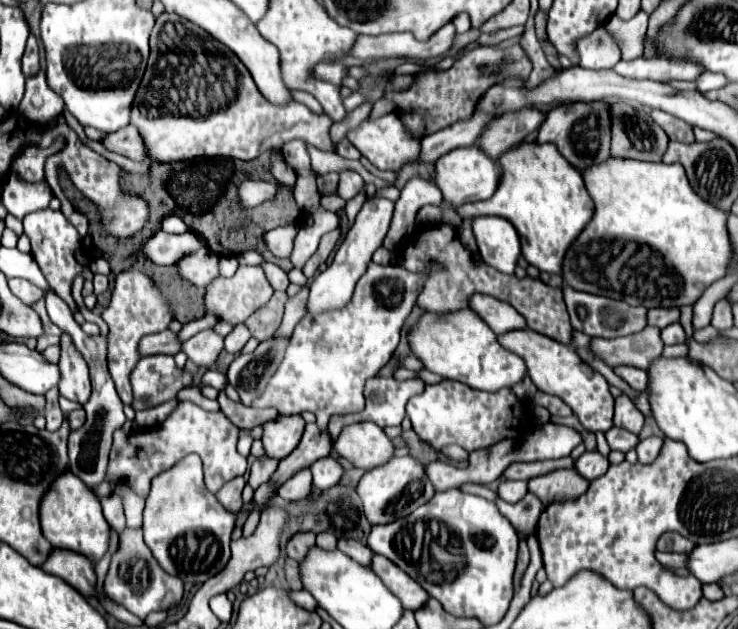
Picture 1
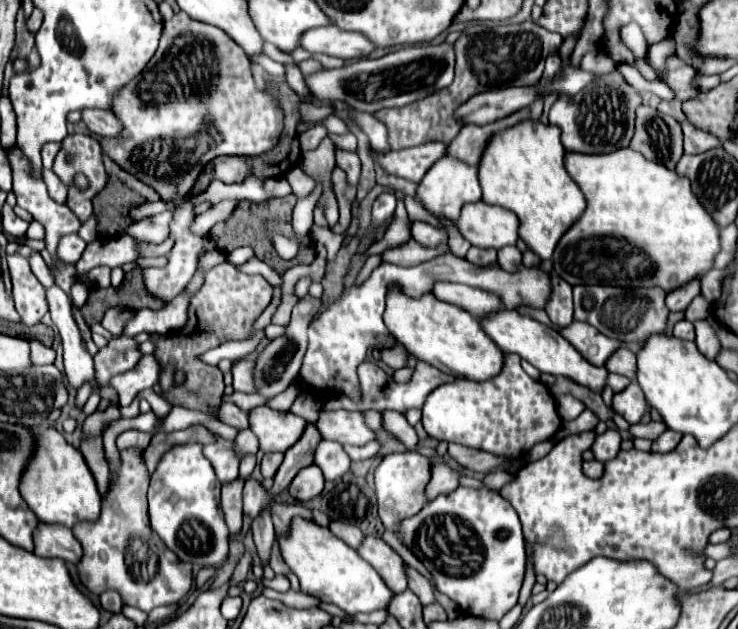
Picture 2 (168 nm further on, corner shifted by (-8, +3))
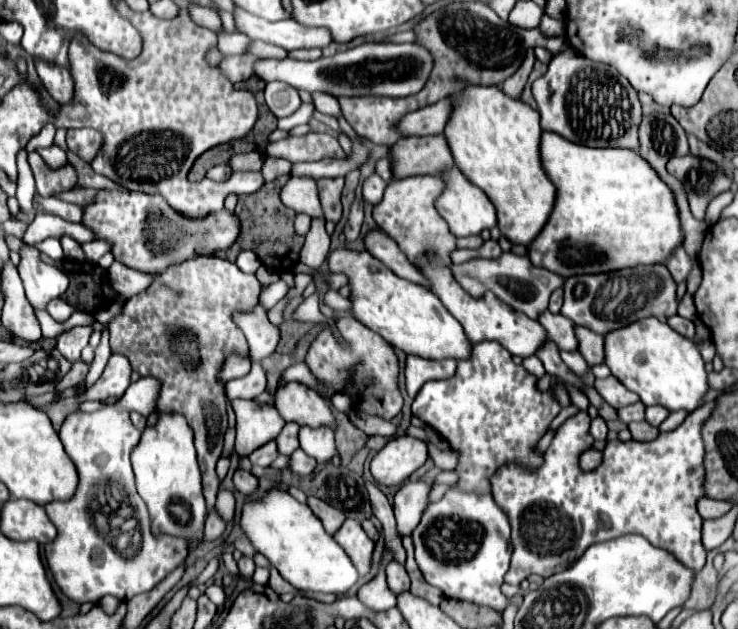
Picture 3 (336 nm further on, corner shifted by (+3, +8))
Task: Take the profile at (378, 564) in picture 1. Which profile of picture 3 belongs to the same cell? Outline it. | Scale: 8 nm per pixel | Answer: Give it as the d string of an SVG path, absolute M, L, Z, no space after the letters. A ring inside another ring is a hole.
M345 519L345 523L339 527L337 533L333 533L333 539L345 549L345 553L351 557L355 569L359 575L367 575L371 567L371 553L373 553L373 541L363 531L361 523L357 519Z

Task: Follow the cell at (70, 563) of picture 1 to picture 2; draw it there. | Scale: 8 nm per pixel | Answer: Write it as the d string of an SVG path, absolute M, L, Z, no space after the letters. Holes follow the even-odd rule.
M40 524L40 534L36 534L36 556L60 558L64 562L78 564L82 560L82 554L82 546L72 530L60 530L60 526Z

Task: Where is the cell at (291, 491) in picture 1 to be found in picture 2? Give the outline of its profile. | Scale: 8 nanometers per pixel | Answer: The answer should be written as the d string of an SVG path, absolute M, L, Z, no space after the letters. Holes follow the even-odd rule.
M312 464L312 466L306 466L304 470L300 470L300 474L296 474L288 492L298 502L308 502L308 500L316 498L322 492L322 488L324 488L322 470L316 464Z

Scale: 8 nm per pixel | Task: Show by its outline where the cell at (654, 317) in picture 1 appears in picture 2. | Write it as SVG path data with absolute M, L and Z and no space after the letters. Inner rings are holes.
M690 282L688 286L682 286L680 290L674 290L666 296L666 306L670 312L684 312L688 304L700 294L700 282Z

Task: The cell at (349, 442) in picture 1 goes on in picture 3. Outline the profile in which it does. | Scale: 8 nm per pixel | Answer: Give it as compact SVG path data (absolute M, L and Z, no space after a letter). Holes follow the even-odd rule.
M289 381L279 383L275 389L275 409L285 421L295 421L299 425L329 425L335 427L333 415L329 413L325 401L315 389L305 383Z

